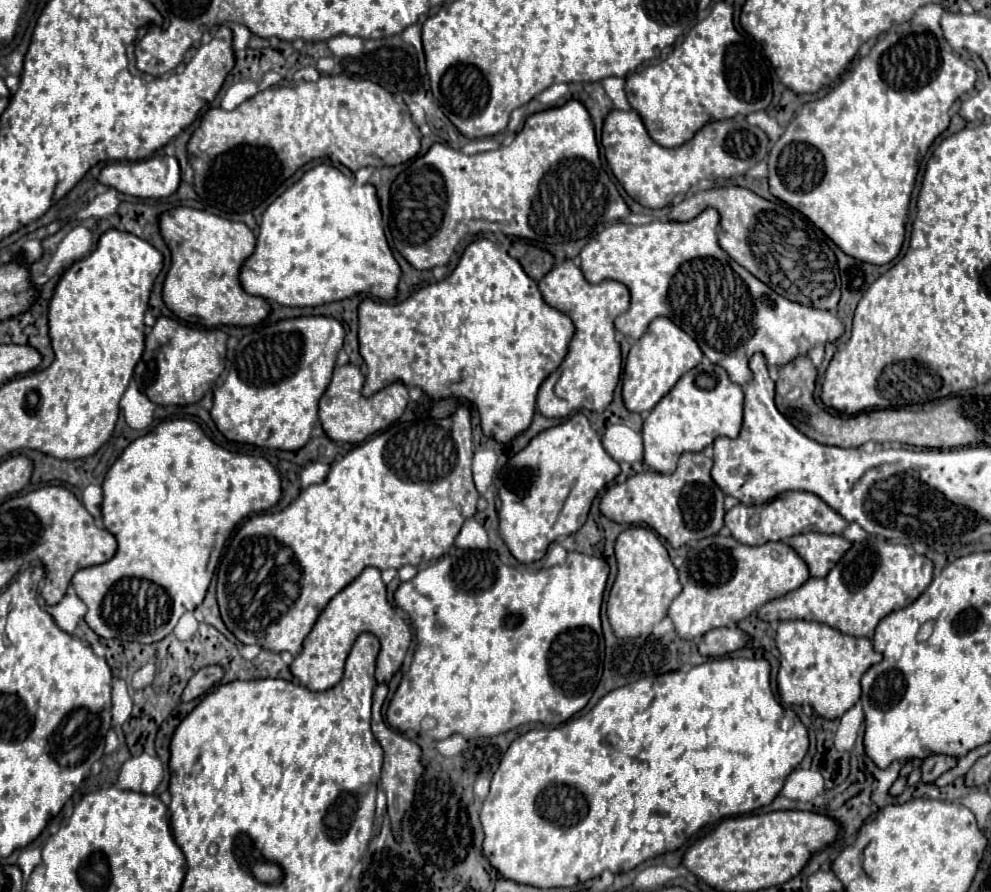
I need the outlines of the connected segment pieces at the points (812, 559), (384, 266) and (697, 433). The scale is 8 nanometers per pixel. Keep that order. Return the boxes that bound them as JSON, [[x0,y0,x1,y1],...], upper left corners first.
[[791,532,851,578],[241,164,401,306],[641,358,743,474]]

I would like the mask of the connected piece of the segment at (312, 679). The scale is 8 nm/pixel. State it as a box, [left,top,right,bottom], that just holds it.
[289,568,411,692]

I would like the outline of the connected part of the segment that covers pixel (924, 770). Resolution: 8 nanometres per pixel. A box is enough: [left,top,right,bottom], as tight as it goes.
[921,754,957,784]

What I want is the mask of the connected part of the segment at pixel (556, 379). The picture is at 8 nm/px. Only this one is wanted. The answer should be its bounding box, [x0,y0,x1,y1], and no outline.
[537,260,629,418]

